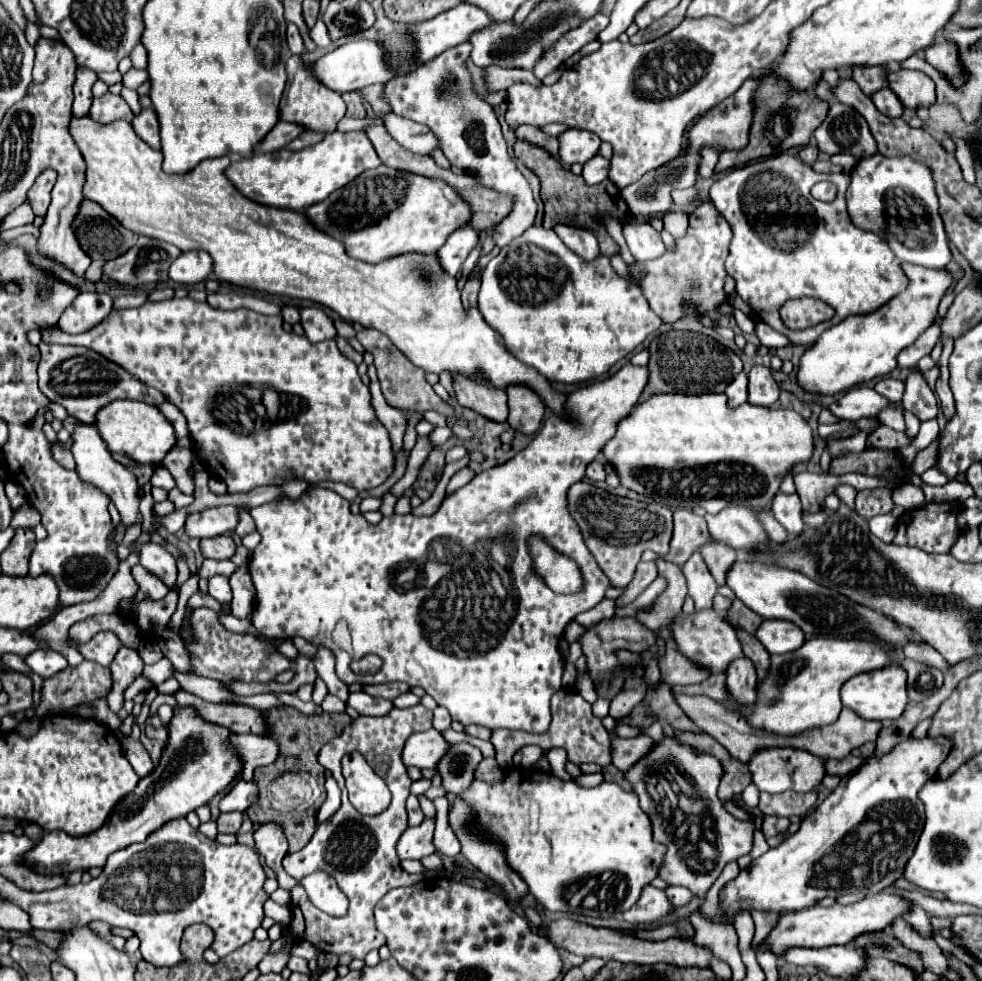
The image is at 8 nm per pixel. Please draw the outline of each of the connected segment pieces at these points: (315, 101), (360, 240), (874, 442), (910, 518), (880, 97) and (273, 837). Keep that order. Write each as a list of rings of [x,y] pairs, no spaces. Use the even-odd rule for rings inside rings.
[[[292,55],[286,61],[286,73],[288,73],[288,81],[286,81],[286,89],[284,89],[284,95],[280,99],[280,107],[278,107],[280,121],[296,123],[296,125],[306,127],[308,131],[316,131],[322,135],[334,133],[338,121],[346,113],[346,105],[344,105],[340,93],[320,85],[318,79],[310,73],[310,65],[302,63],[300,57],[296,57],[296,55]]]
[[[386,165],[362,173],[304,213],[316,229],[344,243],[348,257],[366,263],[382,263],[408,253],[434,255],[448,235],[470,219],[468,205],[444,181],[396,171]]]
[[[881,425],[868,437],[868,443],[872,447],[881,449],[900,449],[911,442],[903,432],[894,431],[885,425]]]
[[[926,503],[920,509],[912,509],[910,513],[906,511],[898,519],[894,543],[896,545],[914,545],[928,553],[948,553],[960,535],[956,519],[958,519],[958,507],[952,507],[950,503]]]
[[[880,89],[872,95],[872,101],[876,105],[876,109],[888,117],[902,117],[904,113],[904,105],[900,103],[900,99],[896,97],[894,91],[890,89]]]
[[[264,823],[254,831],[254,841],[256,841],[258,855],[262,855],[266,865],[276,873],[280,887],[292,889],[296,885],[296,881],[282,867],[282,857],[288,849],[288,841],[284,837],[282,827],[274,825],[274,823]]]

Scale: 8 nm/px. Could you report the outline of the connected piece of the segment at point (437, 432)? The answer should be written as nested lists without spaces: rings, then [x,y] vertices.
[[[448,426],[436,427],[436,429],[430,433],[430,445],[432,445],[432,447],[438,447],[438,445],[446,443],[452,436],[453,432]]]

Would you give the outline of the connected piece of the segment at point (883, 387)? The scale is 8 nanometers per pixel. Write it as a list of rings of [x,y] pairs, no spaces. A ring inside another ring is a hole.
[[[884,377],[882,381],[876,383],[874,389],[890,401],[898,401],[898,399],[902,399],[902,393],[904,393],[904,381],[894,379],[894,377]]]

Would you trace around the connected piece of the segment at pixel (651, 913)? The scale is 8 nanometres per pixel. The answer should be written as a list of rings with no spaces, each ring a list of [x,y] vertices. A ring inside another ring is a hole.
[[[646,885],[646,887],[642,889],[640,899],[636,901],[636,905],[632,905],[632,907],[624,913],[624,919],[626,919],[628,923],[632,923],[632,925],[650,923],[650,921],[656,921],[658,917],[666,915],[670,909],[672,909],[672,905],[670,905],[670,901],[666,899],[664,891]]]

